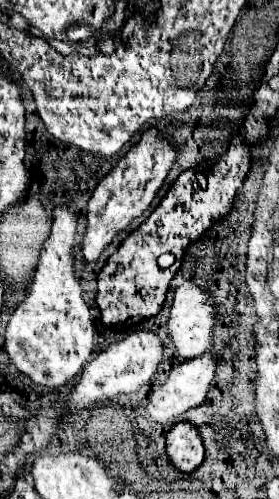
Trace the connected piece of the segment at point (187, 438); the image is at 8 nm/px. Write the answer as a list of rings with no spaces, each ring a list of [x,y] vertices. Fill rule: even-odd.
[[[177,423],[167,433],[167,457],[179,473],[193,473],[203,463],[203,441],[191,423]]]

